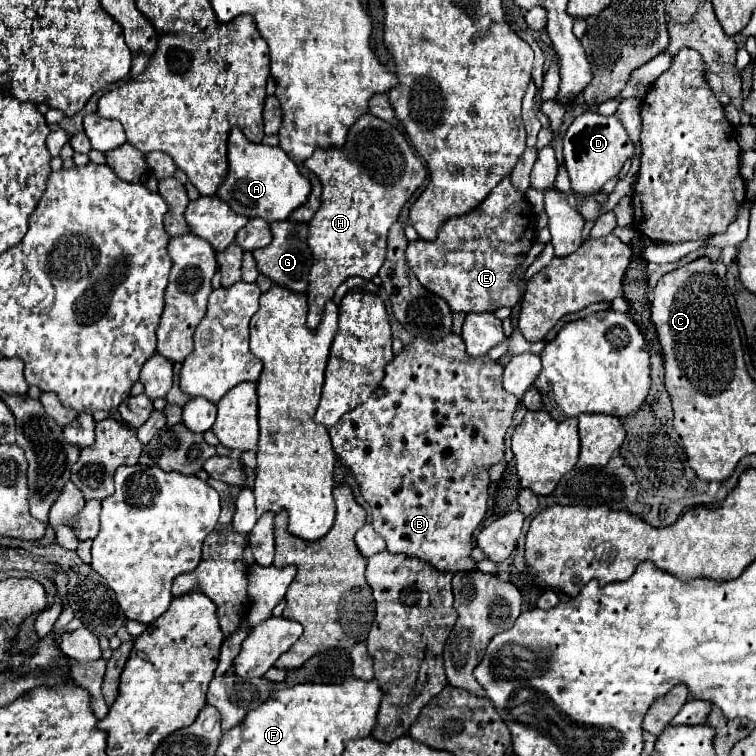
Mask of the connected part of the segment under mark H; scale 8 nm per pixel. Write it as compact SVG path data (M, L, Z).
M371 113L357 119L341 149L317 149L303 165L313 171L323 185L321 207L307 223L307 243L313 253L307 287L307 327L315 329L325 303L347 277L357 275L371 279L377 275L387 251L387 231L399 217L403 205L427 179L427 169L403 133Z

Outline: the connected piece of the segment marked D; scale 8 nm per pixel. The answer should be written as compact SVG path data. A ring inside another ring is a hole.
M585 111L567 129L563 137L563 153L573 191L581 197L589 197L615 177L629 157L633 157L633 143L615 115L605 117L595 111Z

